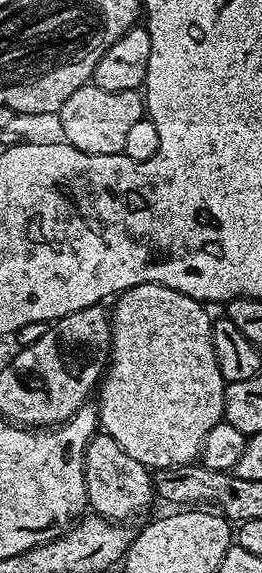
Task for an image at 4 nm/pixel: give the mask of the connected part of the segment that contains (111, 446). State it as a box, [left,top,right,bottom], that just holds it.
[85,432,154,520]

